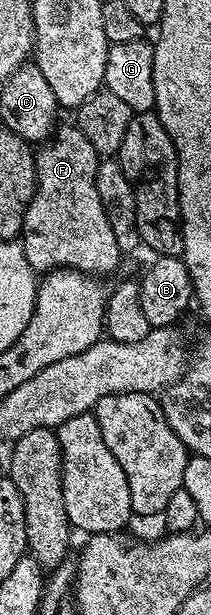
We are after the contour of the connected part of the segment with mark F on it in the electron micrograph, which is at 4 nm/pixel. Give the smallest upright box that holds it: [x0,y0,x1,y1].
[22,125,122,277]

